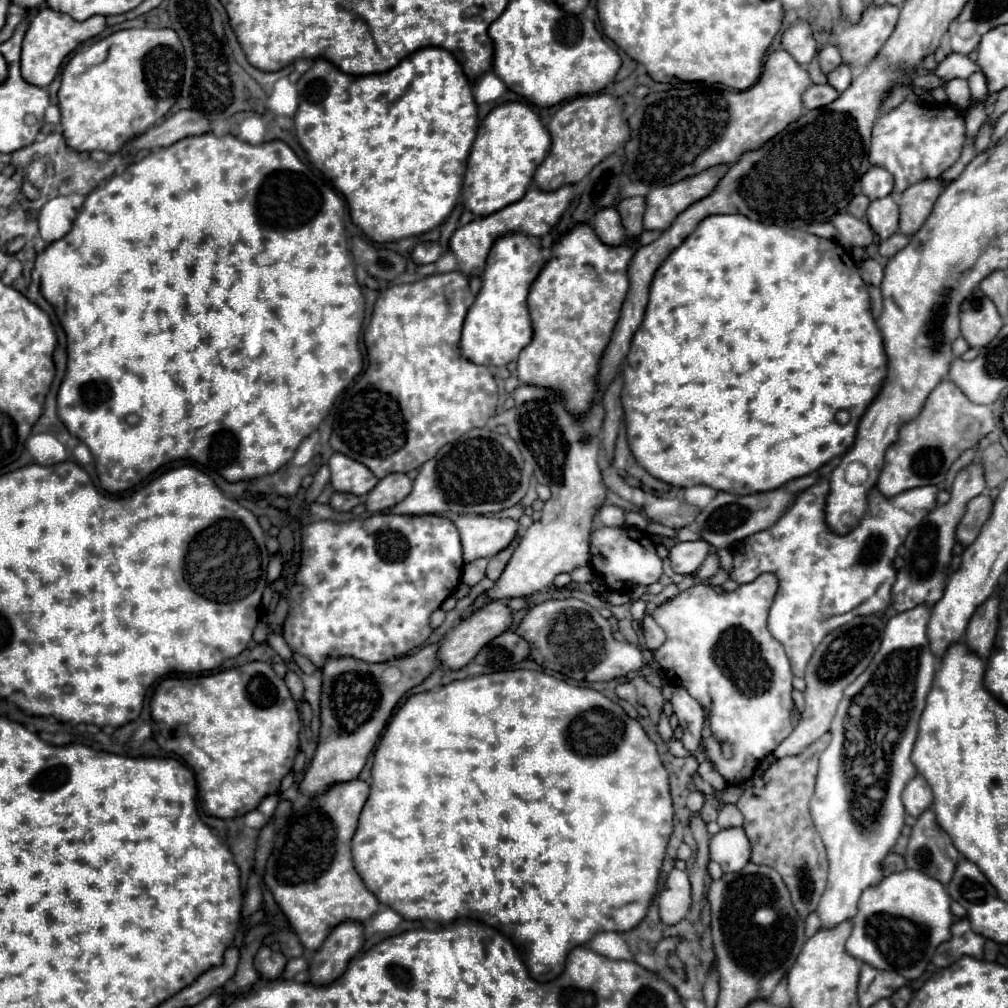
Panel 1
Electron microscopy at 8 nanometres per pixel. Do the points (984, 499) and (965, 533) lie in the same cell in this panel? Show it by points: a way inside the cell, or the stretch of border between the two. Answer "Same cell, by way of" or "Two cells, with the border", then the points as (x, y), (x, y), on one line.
Same cell, by way of (980, 519)

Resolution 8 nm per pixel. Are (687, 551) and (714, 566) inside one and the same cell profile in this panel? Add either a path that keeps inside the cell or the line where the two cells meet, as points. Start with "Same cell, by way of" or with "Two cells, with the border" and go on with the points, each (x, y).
Two cells, with the border (695, 574), (700, 569), (700, 566), (702, 566), (702, 564), (704, 563), (704, 560), (706, 560), (706, 558), (708, 557), (708, 554), (711, 553)

